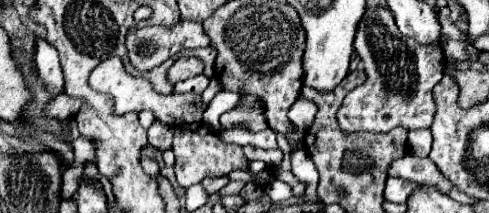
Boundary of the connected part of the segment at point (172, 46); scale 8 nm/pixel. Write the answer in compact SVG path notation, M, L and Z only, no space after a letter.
M178 20L174 26L144 26L144 28L130 28L126 34L126 50L132 66L140 72L146 72L154 66L160 66L164 60L174 56L182 48L204 48L210 46L206 32L202 30L202 22L194 20Z

